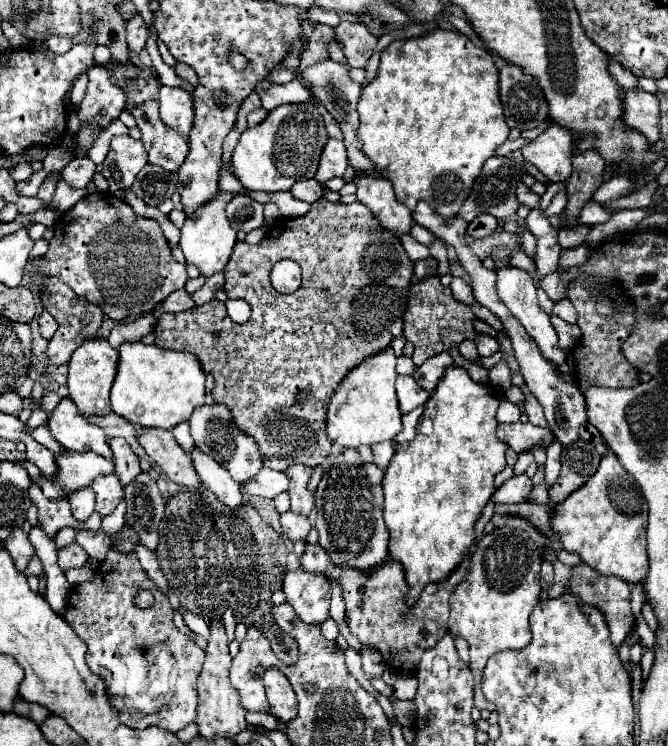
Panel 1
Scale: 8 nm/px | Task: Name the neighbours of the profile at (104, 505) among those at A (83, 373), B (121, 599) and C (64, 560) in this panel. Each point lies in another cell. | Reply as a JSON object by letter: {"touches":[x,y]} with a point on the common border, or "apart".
{"A":"apart","B":"apart","C":"apart"}

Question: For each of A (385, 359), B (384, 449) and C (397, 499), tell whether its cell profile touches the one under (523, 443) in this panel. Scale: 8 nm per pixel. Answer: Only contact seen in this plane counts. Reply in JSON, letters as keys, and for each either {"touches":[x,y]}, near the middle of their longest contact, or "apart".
{"A":"apart","B":"apart","C":{"touches":[499,438]}}

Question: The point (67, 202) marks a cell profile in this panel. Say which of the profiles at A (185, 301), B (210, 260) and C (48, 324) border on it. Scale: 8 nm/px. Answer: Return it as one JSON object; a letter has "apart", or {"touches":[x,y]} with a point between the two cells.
{"A":"apart","B":"apart","C":"apart"}

